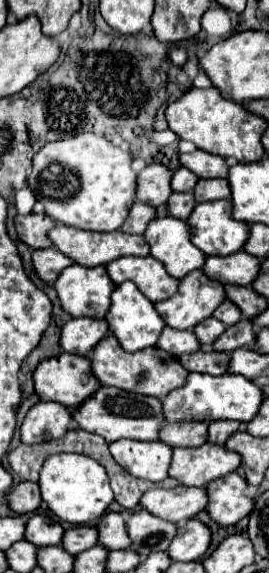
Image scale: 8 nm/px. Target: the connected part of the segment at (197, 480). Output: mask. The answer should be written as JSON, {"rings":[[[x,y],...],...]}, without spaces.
{"rings":[[[202,444],[200,448],[174,448],[170,476],[184,486],[206,486],[208,482],[238,470],[240,456],[220,444]]]}

